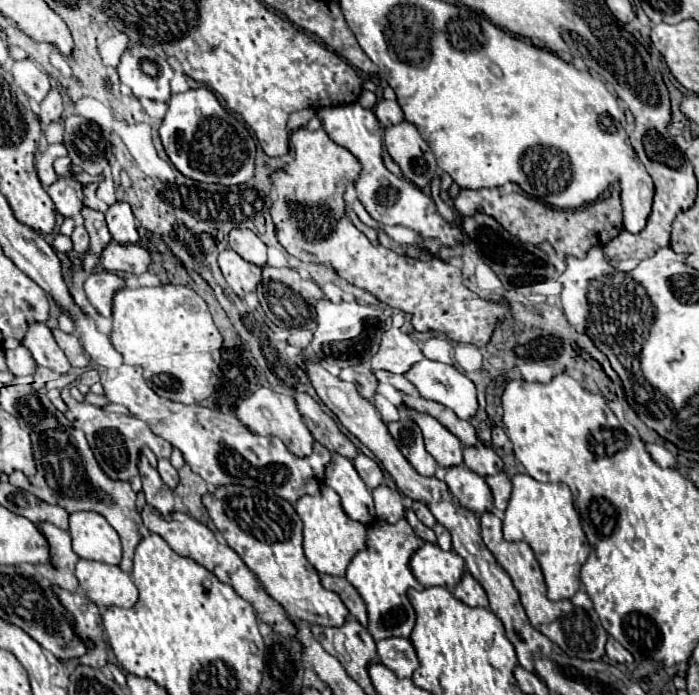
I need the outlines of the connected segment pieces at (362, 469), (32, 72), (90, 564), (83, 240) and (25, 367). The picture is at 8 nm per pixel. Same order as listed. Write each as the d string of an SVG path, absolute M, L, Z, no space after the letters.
M359 453L359 455L353 459L353 465L355 465L357 473L361 475L361 479L365 481L365 485L367 485L369 489L375 489L375 487L379 487L379 485L383 483L383 471L381 471L381 467L377 465L377 461L373 461L373 459L369 459L367 455Z
M25 59L25 63L15 63L13 77L17 85L35 101L43 101L45 95L51 91L49 75L41 67L37 67L31 59Z
M79 559L75 567L75 577L87 597L97 605L97 607L133 607L137 601L137 587L131 579L131 575L123 573L117 565L107 565L99 561L89 561L89 559Z
M77 225L77 227L75 227L71 239L73 239L73 249L75 249L79 255L87 253L87 249L89 249L89 235L87 235L87 231L85 231L83 225Z
M19 345L17 349L7 349L5 351L5 361L7 361L7 369L15 375L15 377L21 377L21 375L33 375L35 373L35 361L31 357L31 353Z

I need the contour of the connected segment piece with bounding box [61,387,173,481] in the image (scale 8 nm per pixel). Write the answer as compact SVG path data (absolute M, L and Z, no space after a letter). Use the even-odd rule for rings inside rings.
M69 387L61 389L61 397L67 405L65 417L71 421L71 425L75 425L77 429L81 429L87 435L87 441L95 453L95 459L99 461L101 469L111 477L111 479L125 479L131 481L133 477L137 477L137 461L141 455L141 449L147 445L151 447L151 451L157 457L169 457L171 455L171 445L167 441L163 441L159 435L151 433L151 429L147 429L147 423L139 421L137 417L131 415L121 415L121 413L111 413L105 411L101 407L95 407L87 401L77 401L71 397Z

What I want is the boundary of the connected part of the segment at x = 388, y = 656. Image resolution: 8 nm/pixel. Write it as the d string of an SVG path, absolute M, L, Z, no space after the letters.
M389 637L377 641L379 661L391 669L397 677L411 677L419 667L419 659L415 657L415 647L405 637Z

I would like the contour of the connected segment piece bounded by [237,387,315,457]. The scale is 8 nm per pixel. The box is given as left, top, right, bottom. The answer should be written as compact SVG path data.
M259 387L251 397L243 399L237 407L237 417L241 423L245 423L253 433L257 435L275 435L279 437L291 453L297 457L309 457L313 453L313 435L307 429L307 425L301 419L301 413L297 409L297 401L289 395L281 395L271 391L269 387Z

